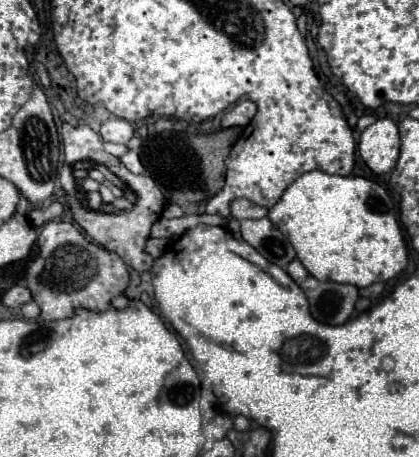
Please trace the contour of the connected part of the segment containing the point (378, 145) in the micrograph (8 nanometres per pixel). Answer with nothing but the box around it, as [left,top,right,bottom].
[359,118,399,172]

